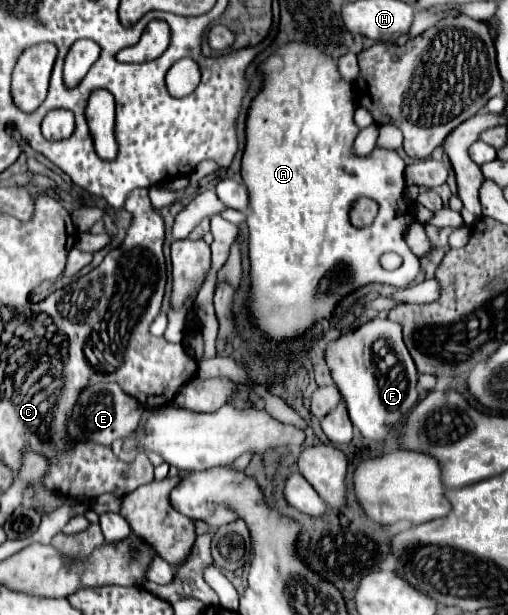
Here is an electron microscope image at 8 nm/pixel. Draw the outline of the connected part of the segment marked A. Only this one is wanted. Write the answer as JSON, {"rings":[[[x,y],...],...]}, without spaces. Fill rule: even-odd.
{"rings":[[[291,42],[291,44],[285,44],[283,48],[279,48],[263,64],[263,72],[265,72],[265,86],[263,86],[261,94],[253,100],[251,110],[249,110],[249,118],[247,118],[247,146],[245,146],[245,154],[243,154],[243,160],[241,160],[241,176],[243,176],[245,186],[249,188],[249,208],[251,208],[251,212],[247,216],[249,264],[251,264],[251,268],[249,268],[251,280],[249,280],[249,294],[247,294],[247,320],[249,320],[249,324],[251,324],[251,328],[255,332],[259,332],[259,334],[263,334],[267,338],[269,344],[285,346],[289,342],[305,338],[305,334],[315,324],[319,324],[321,320],[331,322],[337,304],[345,296],[349,296],[351,292],[367,286],[367,284],[389,284],[389,286],[395,286],[395,288],[409,288],[409,286],[413,286],[415,278],[421,272],[421,264],[419,264],[419,258],[407,248],[407,242],[405,242],[407,228],[417,220],[415,218],[415,204],[407,196],[405,162],[403,162],[403,158],[395,150],[385,150],[385,148],[375,148],[367,156],[357,156],[353,152],[353,144],[355,144],[355,138],[359,134],[359,126],[353,120],[353,112],[355,112],[357,104],[355,104],[353,86],[341,78],[341,74],[337,72],[337,64],[329,56],[323,56],[321,52],[311,48],[309,44],[295,44],[295,42]],[[359,196],[377,196],[377,202],[379,202],[379,214],[377,214],[375,222],[371,226],[363,228],[363,230],[351,226],[351,222],[349,222],[349,208],[351,208],[351,204]],[[387,250],[393,250],[393,252],[401,254],[401,258],[403,258],[403,264],[397,270],[393,270],[393,272],[387,272],[387,270],[383,270],[379,266],[379,256],[383,252],[387,252]]]}

